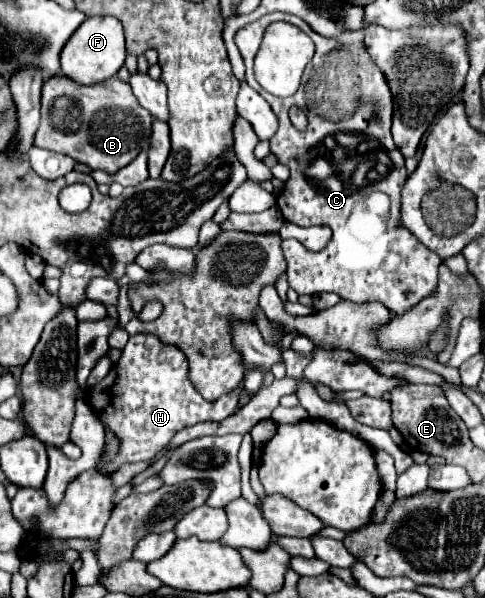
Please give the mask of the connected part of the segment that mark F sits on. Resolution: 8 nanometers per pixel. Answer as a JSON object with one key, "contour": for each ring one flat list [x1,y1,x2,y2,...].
{"contour":[[113,16,85,18,83,26,75,30,65,48,61,50,61,70,79,84,93,84,113,78,125,64,125,36,123,26]]}

